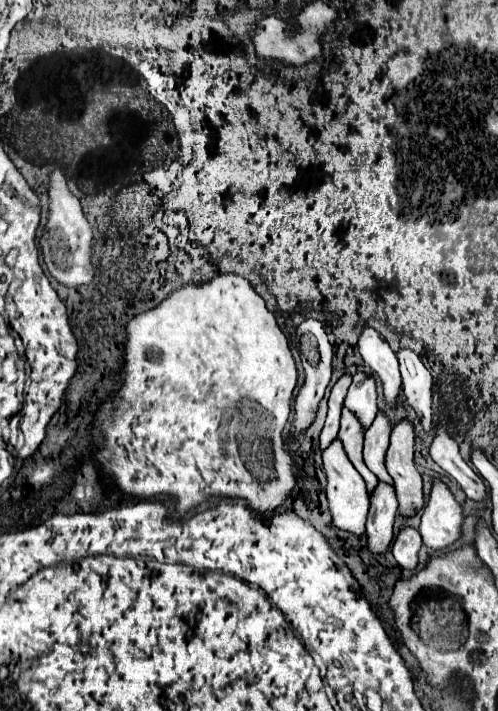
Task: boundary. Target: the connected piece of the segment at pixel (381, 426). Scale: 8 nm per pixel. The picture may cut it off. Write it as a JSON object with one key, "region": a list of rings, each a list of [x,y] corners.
{"region":[[[378,412],[376,420],[364,434],[364,460],[366,460],[368,468],[378,476],[380,482],[392,484],[392,478],[384,466],[388,438],[390,438],[390,420],[382,412]]]}

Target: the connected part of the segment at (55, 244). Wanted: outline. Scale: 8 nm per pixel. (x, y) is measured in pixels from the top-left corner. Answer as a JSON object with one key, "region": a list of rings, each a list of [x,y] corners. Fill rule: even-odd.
{"region":[[[52,170],[48,194],[50,194],[50,218],[48,218],[44,234],[40,236],[40,248],[44,254],[46,268],[60,284],[64,284],[68,288],[88,286],[96,274],[96,268],[90,262],[92,240],[94,240],[92,226],[82,212],[80,200],[74,194],[70,194],[70,190],[66,188],[66,180],[64,180],[62,172]]]}

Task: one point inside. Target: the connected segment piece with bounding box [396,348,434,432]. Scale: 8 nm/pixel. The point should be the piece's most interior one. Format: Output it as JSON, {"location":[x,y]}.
{"location":[417,379]}

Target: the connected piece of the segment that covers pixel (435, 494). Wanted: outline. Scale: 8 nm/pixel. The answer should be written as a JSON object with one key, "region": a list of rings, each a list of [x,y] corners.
{"region":[[[436,480],[428,504],[422,512],[420,536],[424,544],[434,552],[450,548],[462,536],[462,522],[464,522],[462,506],[454,500],[446,484]]]}

